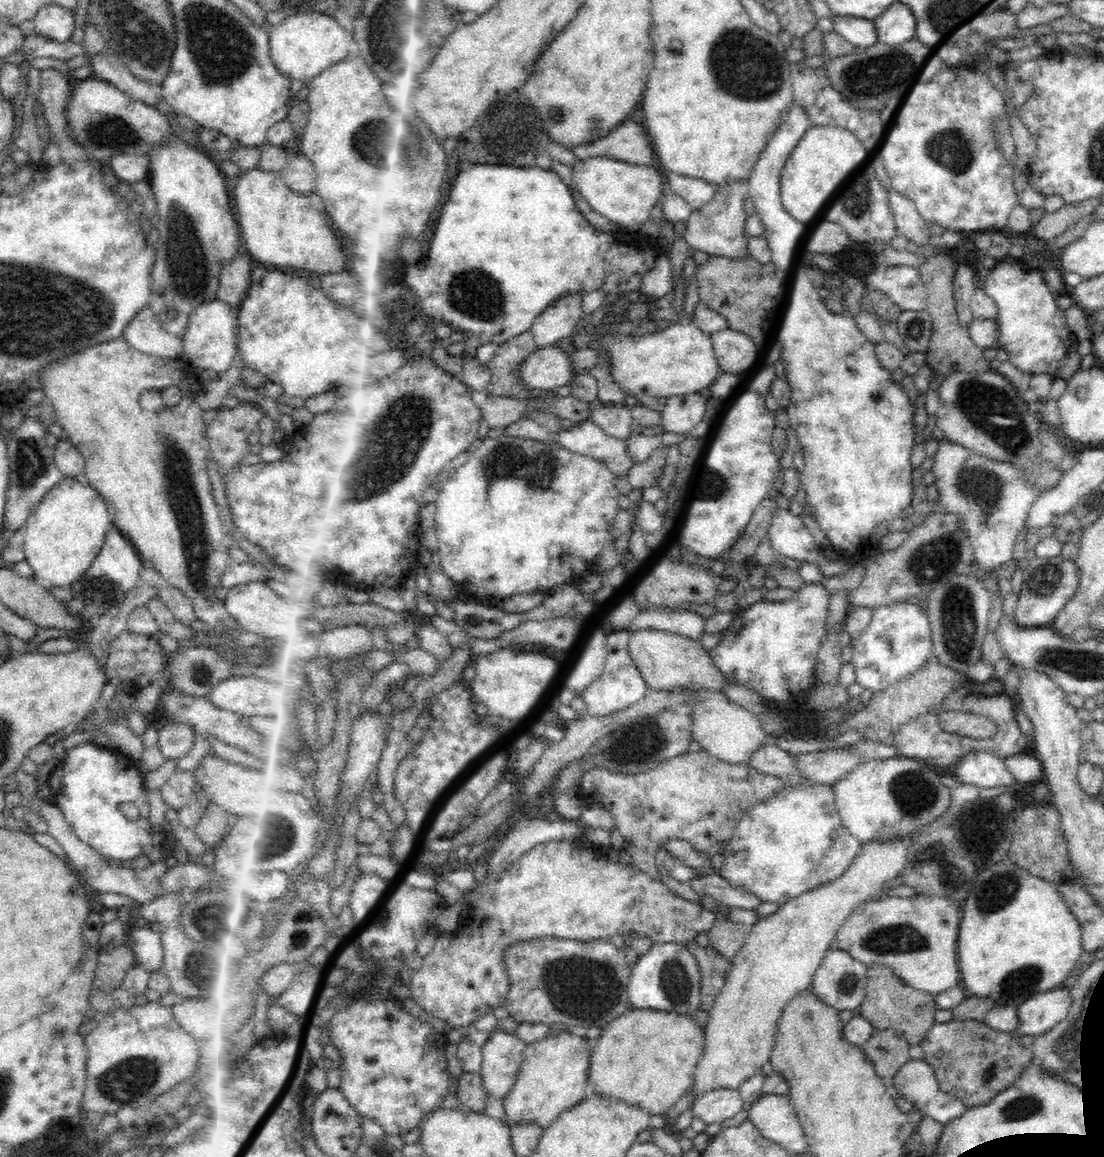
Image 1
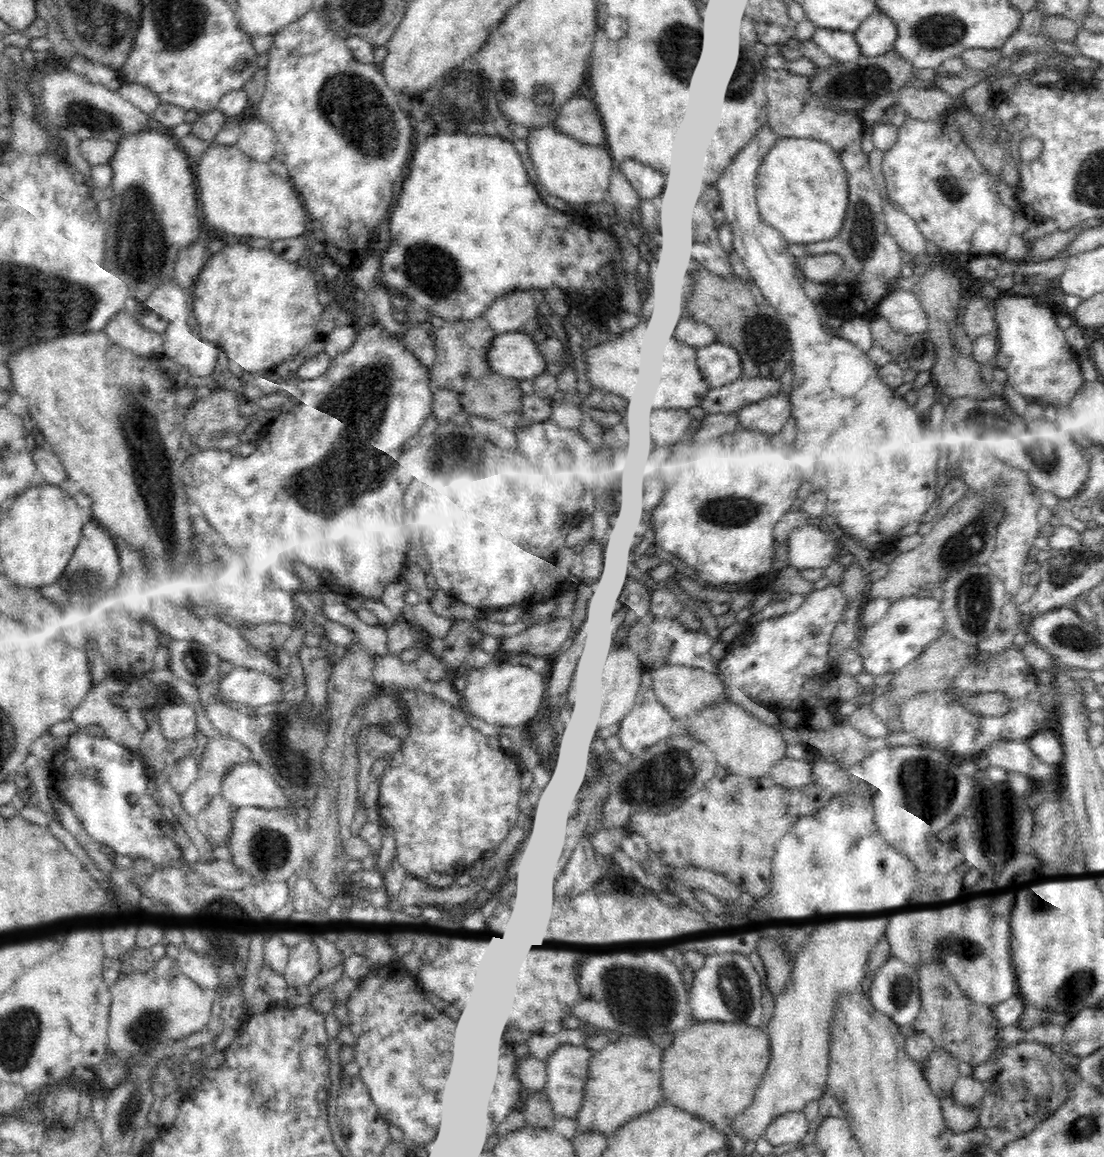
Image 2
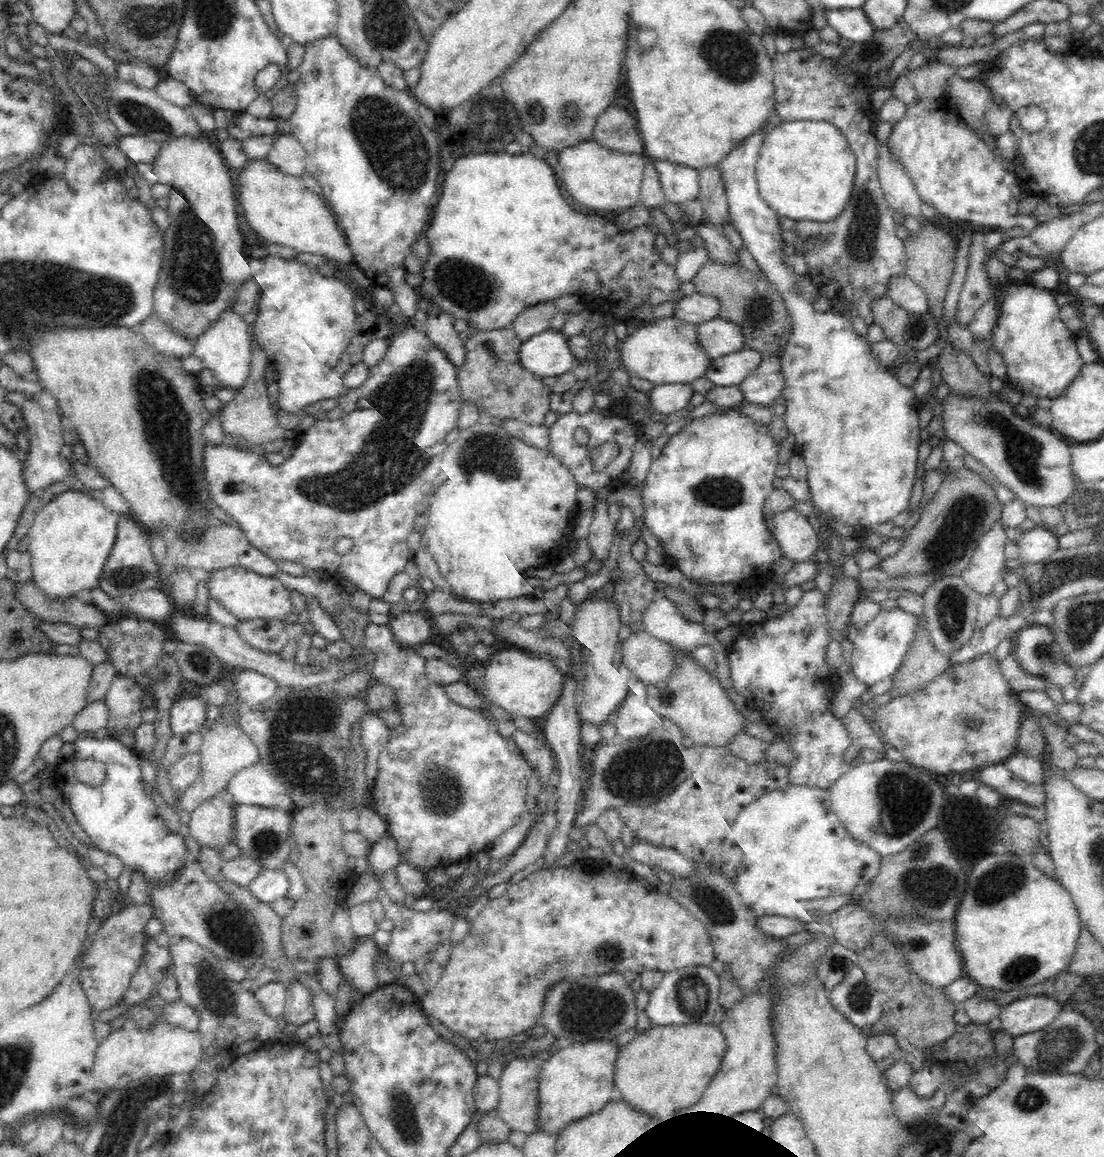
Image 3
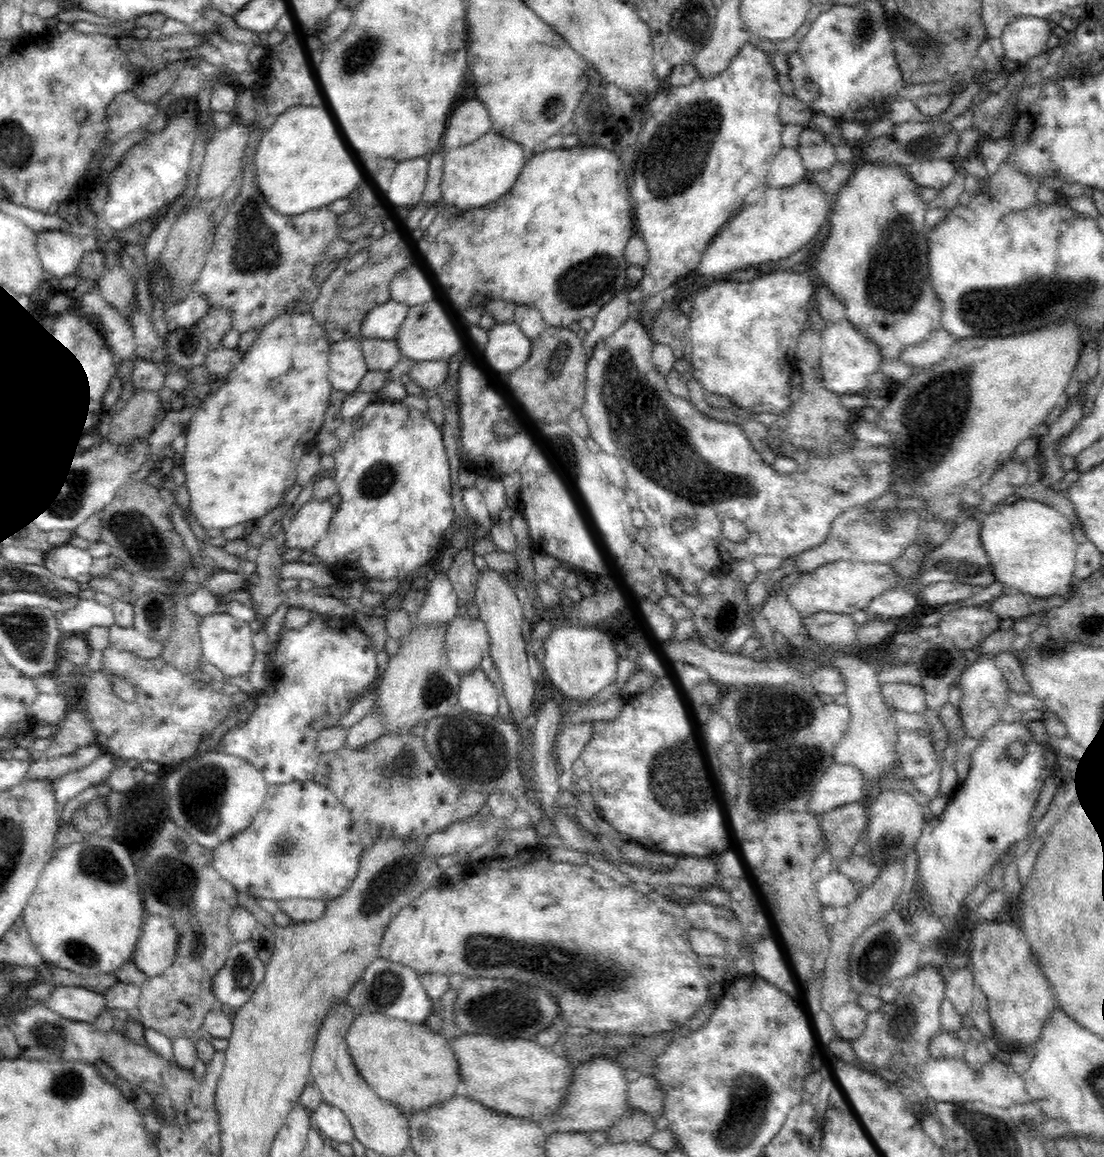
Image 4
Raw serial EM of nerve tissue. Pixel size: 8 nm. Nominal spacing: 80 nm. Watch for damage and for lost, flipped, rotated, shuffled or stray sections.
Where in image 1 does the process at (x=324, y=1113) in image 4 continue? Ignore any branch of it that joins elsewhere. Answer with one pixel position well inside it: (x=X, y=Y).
(x=715, y=1107)

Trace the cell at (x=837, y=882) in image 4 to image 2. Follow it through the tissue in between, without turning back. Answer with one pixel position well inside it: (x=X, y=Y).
(x=267, y=898)

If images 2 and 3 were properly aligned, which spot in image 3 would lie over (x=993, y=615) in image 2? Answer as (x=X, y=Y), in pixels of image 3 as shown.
(x=970, y=633)

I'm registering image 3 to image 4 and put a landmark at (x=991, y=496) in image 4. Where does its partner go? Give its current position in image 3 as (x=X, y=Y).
(x=108, y=488)

